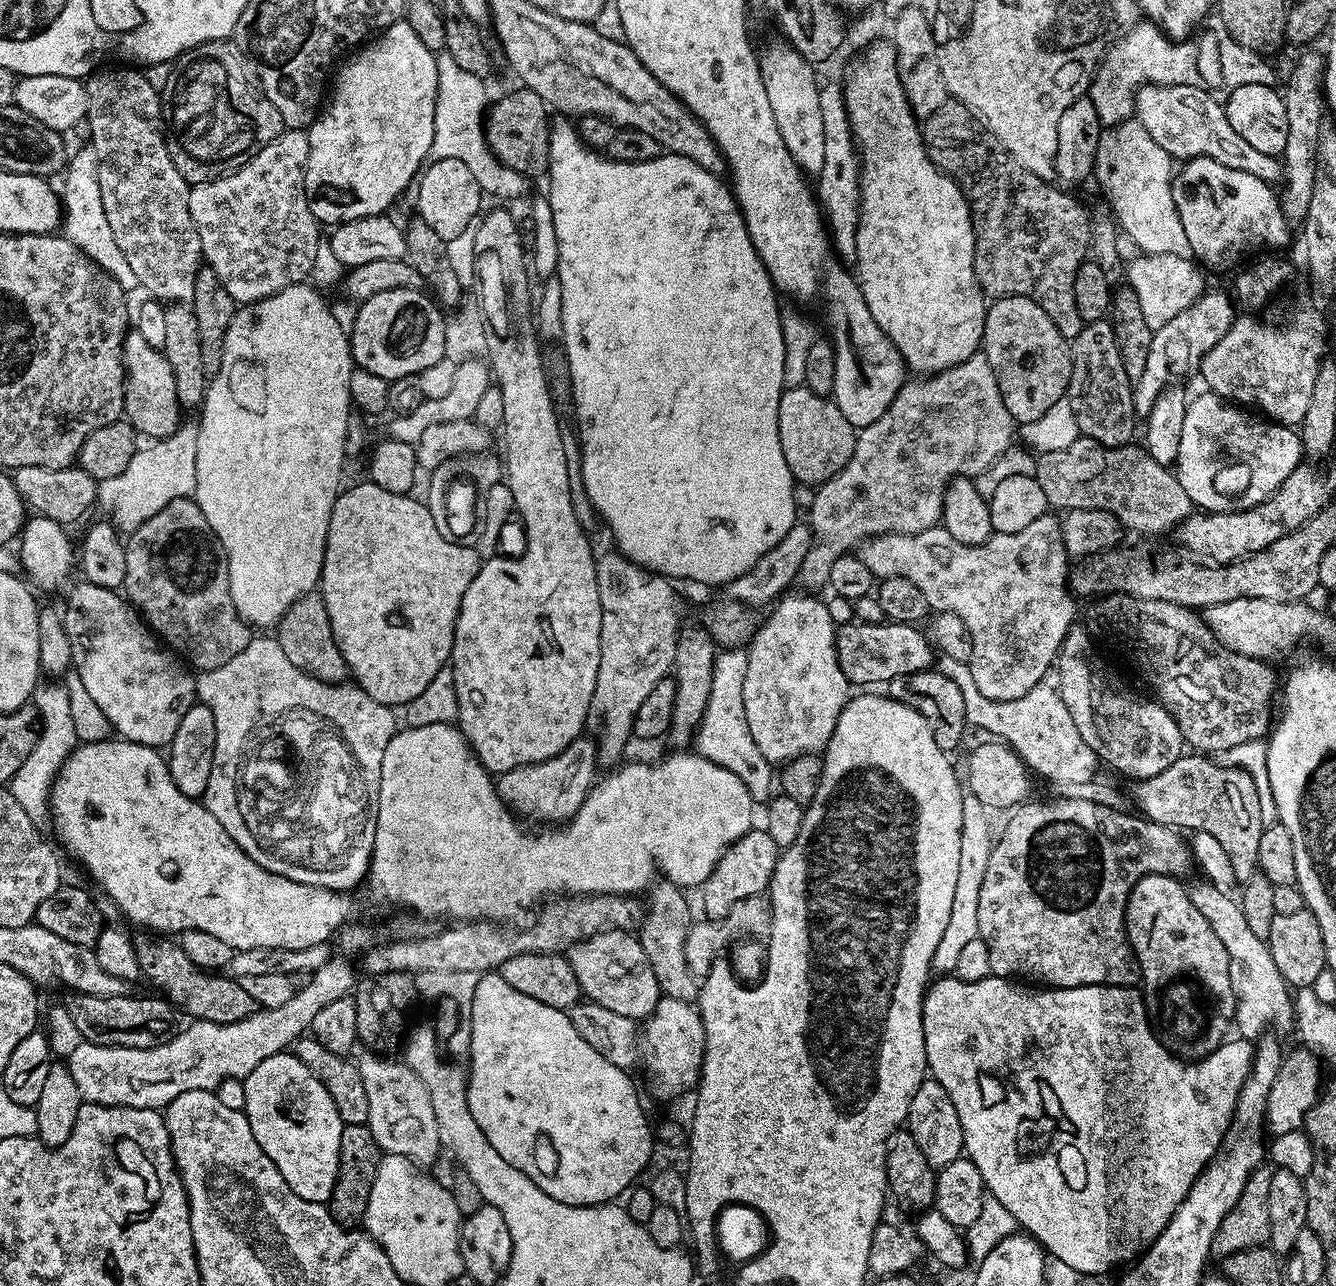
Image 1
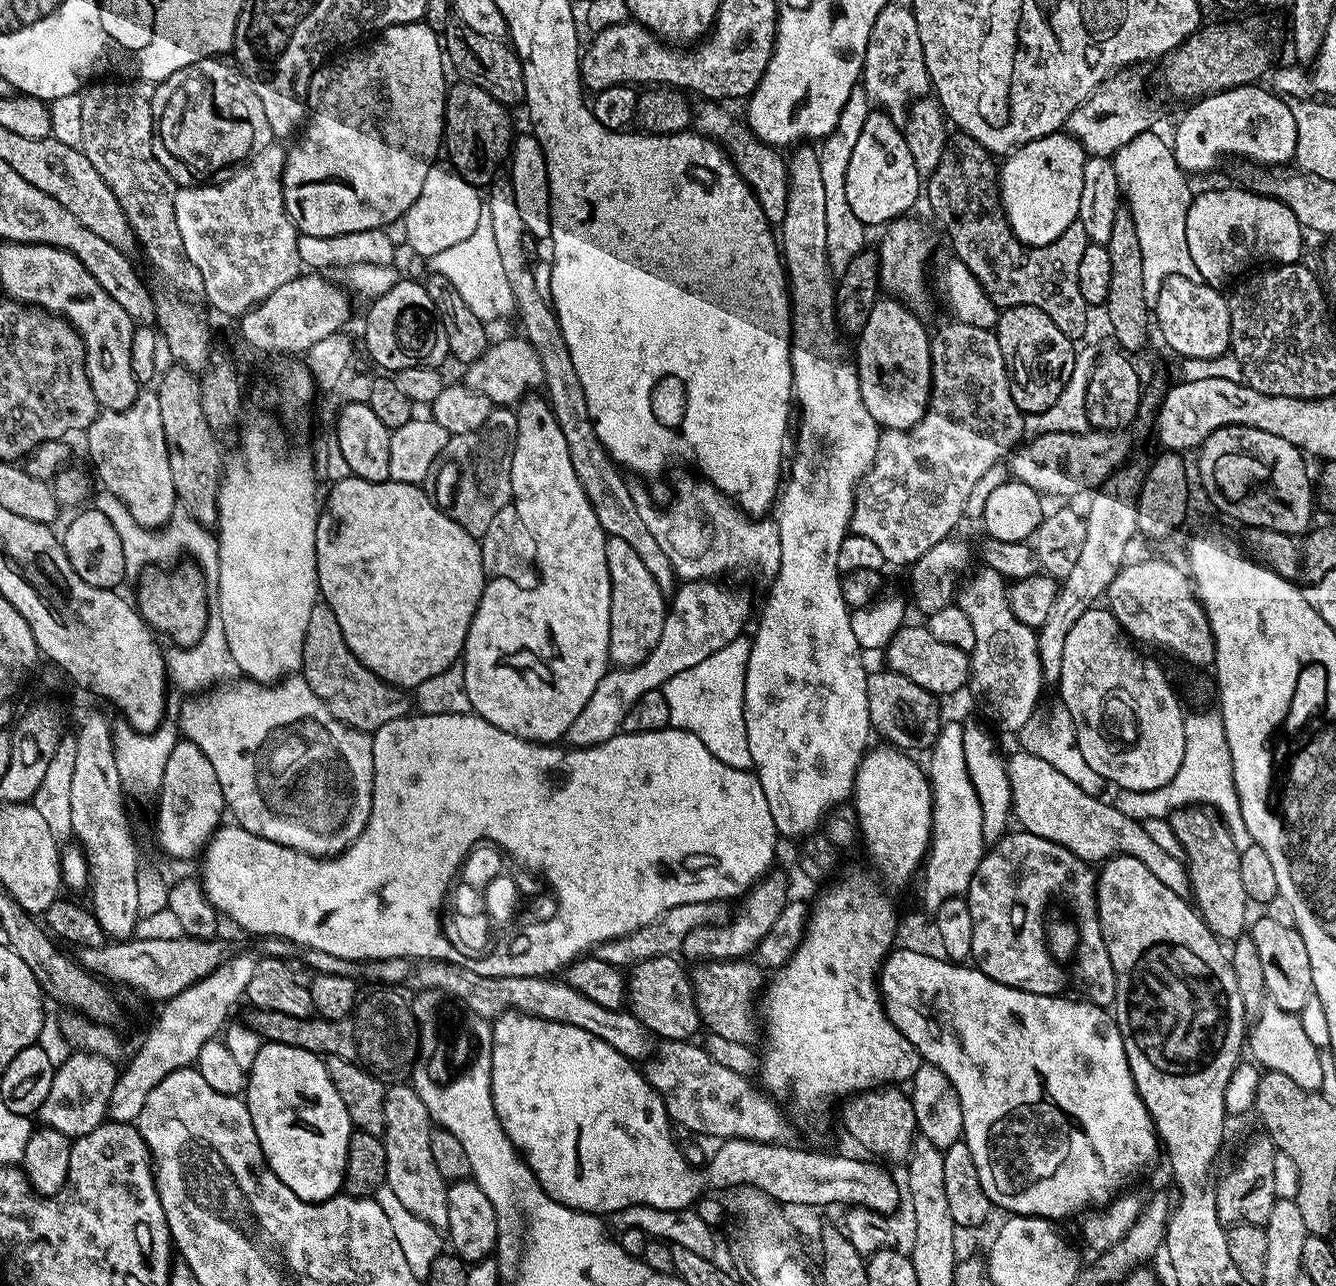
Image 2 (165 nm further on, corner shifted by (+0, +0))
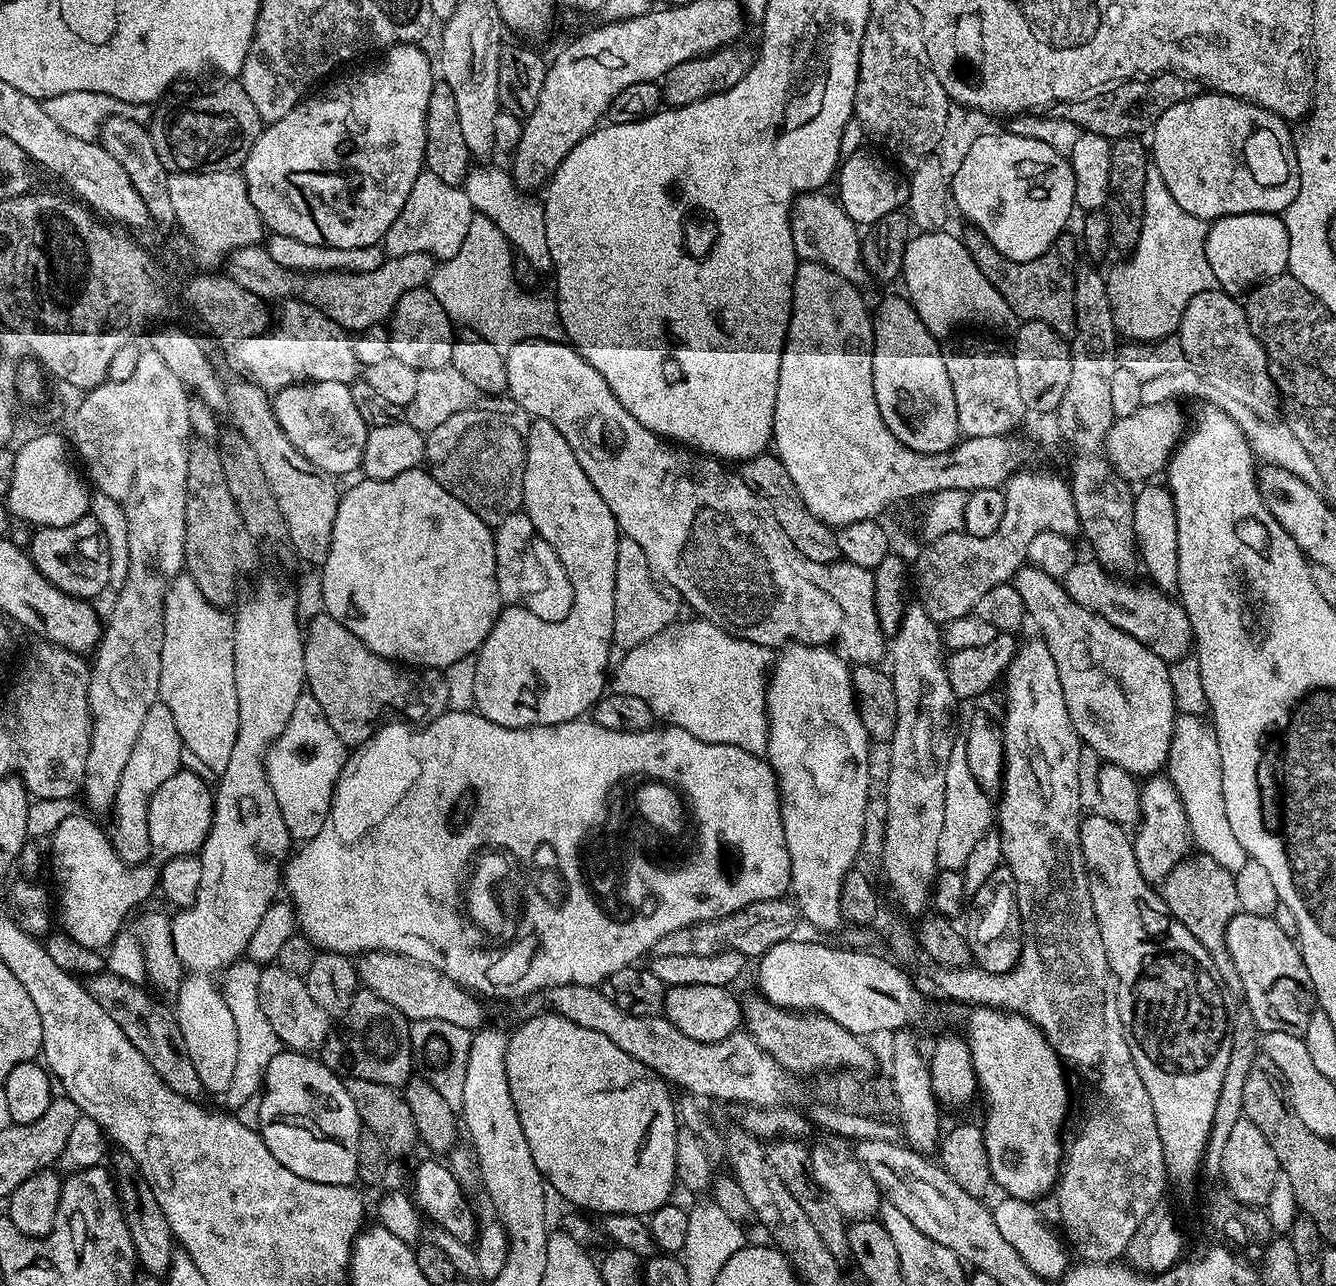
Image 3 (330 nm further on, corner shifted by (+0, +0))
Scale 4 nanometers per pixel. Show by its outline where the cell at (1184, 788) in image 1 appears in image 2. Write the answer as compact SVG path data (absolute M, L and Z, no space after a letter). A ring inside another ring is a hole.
M1205 806L1174 809L1167 820L1184 846L1188 881L1192 883L1190 896L1200 917L1221 941L1236 940L1246 932L1246 925L1250 920L1250 901L1242 887L1242 873L1238 870L1240 852L1235 848L1232 829L1212 808Z

